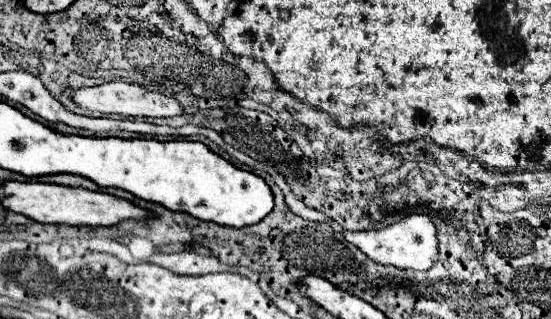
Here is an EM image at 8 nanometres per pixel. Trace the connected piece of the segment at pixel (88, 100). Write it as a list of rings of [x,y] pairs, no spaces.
[[[104,82],[100,86],[92,88],[78,88],[72,92],[72,102],[80,108],[88,108],[102,114],[122,114],[122,116],[134,116],[134,118],[168,118],[168,116],[180,116],[184,114],[182,106],[176,98],[164,96],[160,92],[150,92],[140,84],[128,84],[128,82]]]

